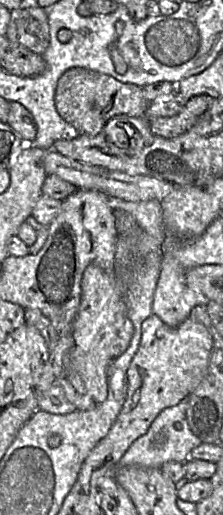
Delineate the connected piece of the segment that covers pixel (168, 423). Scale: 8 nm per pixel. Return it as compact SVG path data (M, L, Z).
M188 396L177 405L165 408L151 423L148 431L136 439L127 449L119 461L120 466L137 465L146 468L157 468L169 461L184 463L190 457L190 452L201 444L200 439L191 431L187 418L186 408Z

